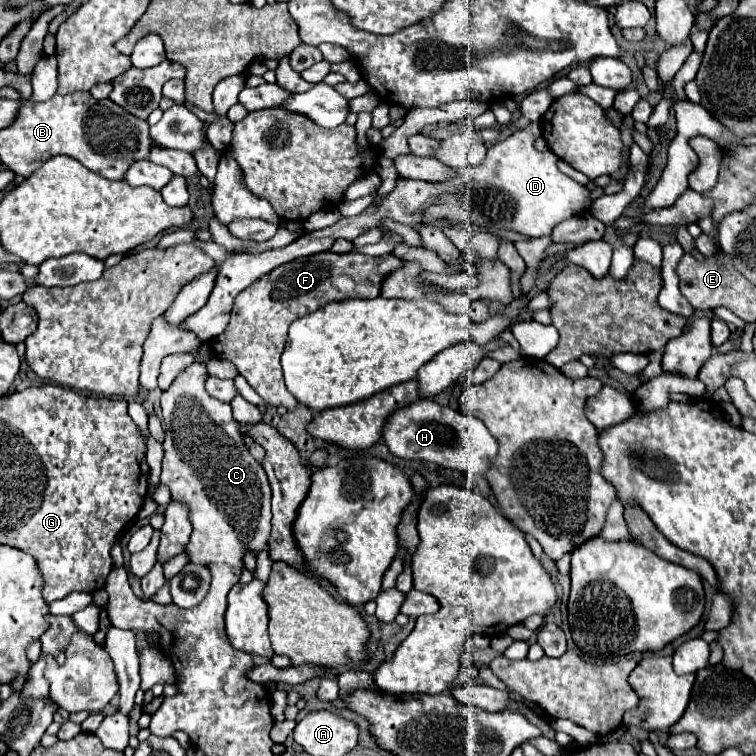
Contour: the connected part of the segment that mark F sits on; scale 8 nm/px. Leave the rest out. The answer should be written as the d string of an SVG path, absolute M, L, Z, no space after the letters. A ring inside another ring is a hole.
M330 250L286 262L280 268L274 268L264 278L260 278L258 284L246 288L242 294L236 296L228 328L218 338L212 340L214 354L222 360L230 360L238 368L238 372L248 380L248 384L262 396L266 404L294 410L298 400L286 390L282 366L280 366L280 354L284 352L284 342L290 324L328 302L344 300L346 296L350 296L340 292L330 282L334 274L348 274L354 278L356 290L352 296L378 298L382 290L382 282L400 266L402 260L396 258L394 254L368 256L360 252L336 254Z

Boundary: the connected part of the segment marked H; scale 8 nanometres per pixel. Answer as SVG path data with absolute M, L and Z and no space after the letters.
M418 400L414 404L396 410L384 428L384 442L390 452L406 460L426 460L442 468L460 470L466 474L480 474L486 478L494 456L498 454L498 442L488 428L460 410L440 406L432 400Z

